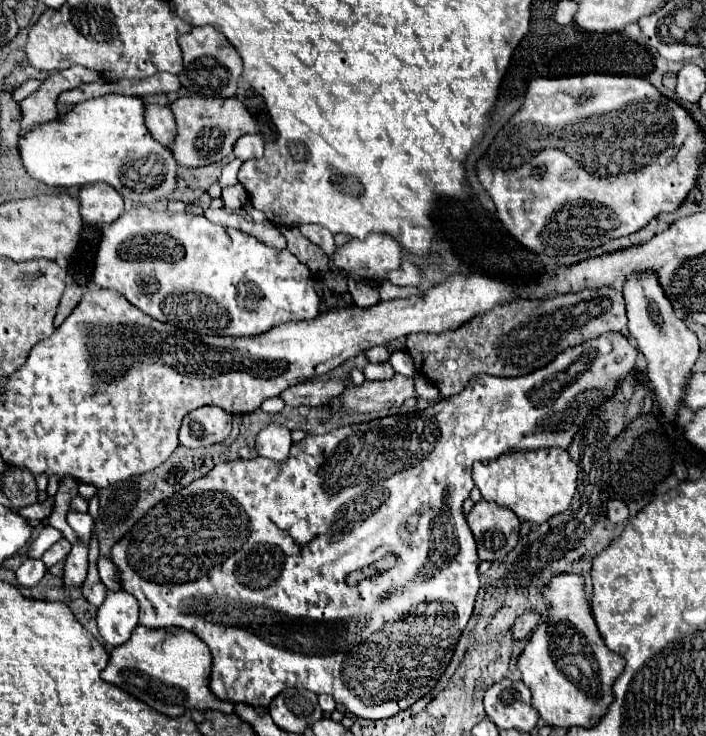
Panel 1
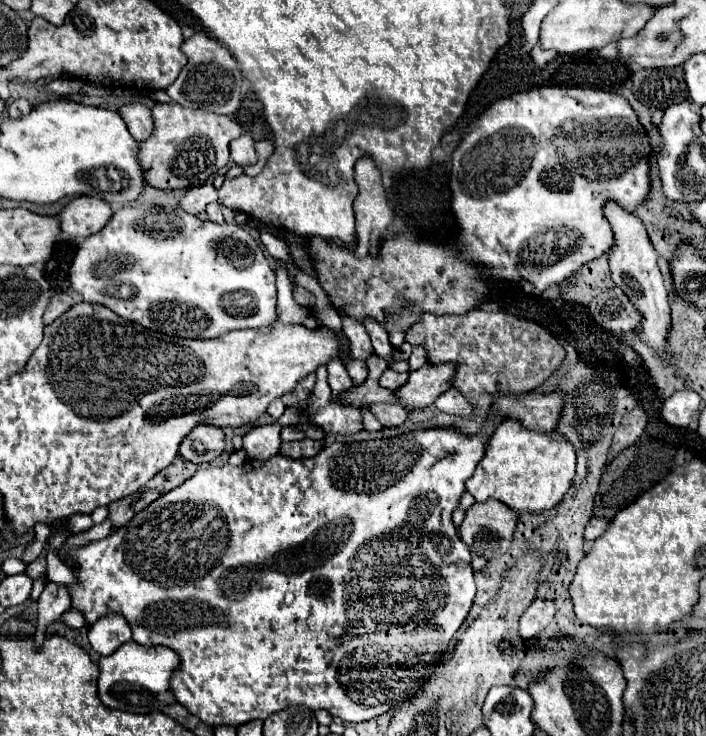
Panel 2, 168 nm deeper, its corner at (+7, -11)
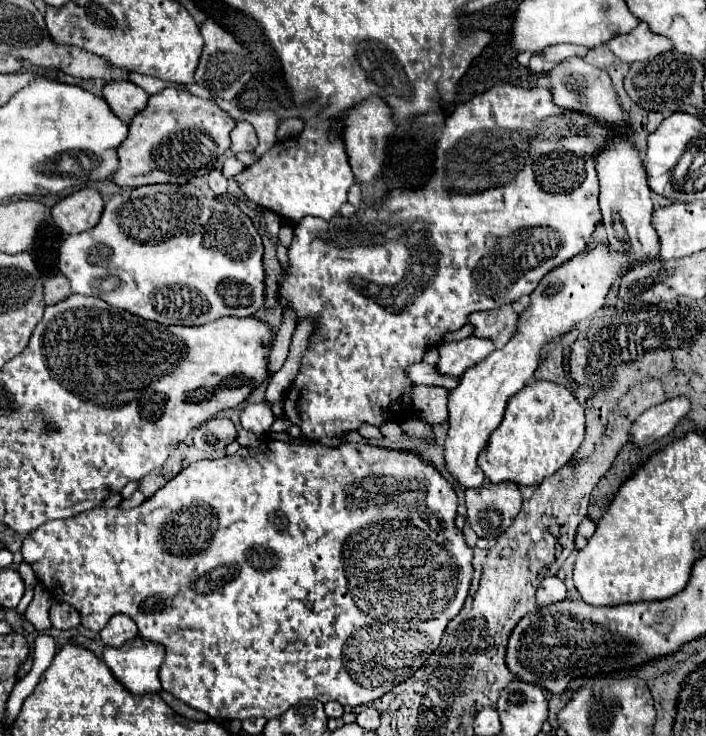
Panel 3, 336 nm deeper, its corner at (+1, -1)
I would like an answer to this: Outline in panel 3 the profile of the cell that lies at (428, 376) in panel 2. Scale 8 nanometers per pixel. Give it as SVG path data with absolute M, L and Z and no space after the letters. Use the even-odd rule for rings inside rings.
M468 336L458 342L442 344L442 346L438 346L438 352L440 352L438 370L442 370L442 374L462 376L470 366L482 362L494 350L496 348L494 348L492 340L476 338L476 336Z

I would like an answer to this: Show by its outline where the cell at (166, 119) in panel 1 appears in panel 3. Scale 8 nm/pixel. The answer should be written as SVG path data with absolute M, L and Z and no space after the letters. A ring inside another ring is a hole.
M108 82L108 84L104 84L102 98L108 102L110 110L126 124L148 102L148 94L132 82Z

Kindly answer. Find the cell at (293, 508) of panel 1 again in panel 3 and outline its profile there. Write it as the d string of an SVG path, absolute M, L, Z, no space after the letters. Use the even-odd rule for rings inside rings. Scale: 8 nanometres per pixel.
M268 438L256 448L240 448L234 456L190 464L138 508L124 510L118 506L98 506L68 520L50 520L26 536L22 558L32 566L36 578L56 600L68 602L78 610L84 628L100 632L114 614L126 614L138 624L142 638L162 644L166 658L160 666L160 684L166 692L174 694L194 710L210 714L214 720L248 720L258 716L270 720L304 698L320 700L322 704L338 700L342 706L368 704L404 682L414 666L426 662L430 650L440 644L446 624L462 610L472 580L472 548L454 526L456 506L458 502L452 486L438 474L438 470L412 452L386 450L368 444L340 444L338 448L326 448L320 444L288 444ZM448 510L450 554L442 550L442 536L448 536Z

